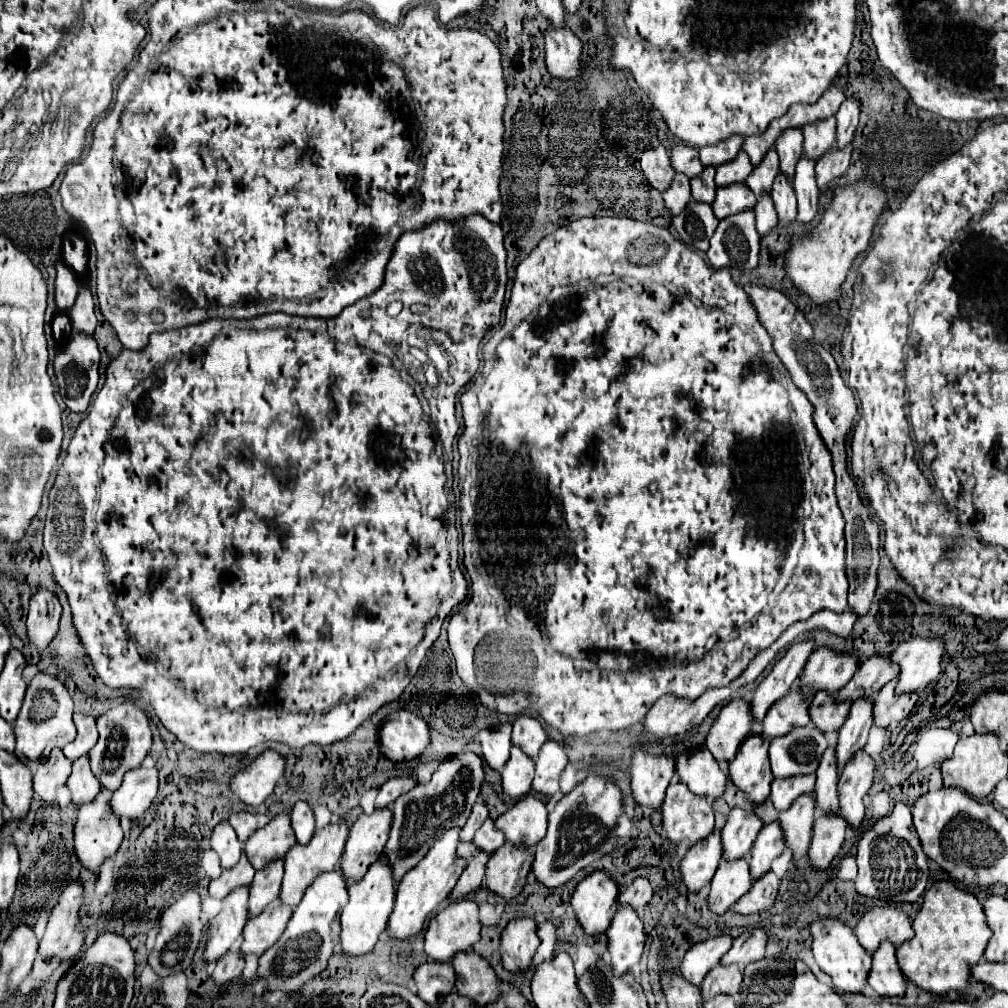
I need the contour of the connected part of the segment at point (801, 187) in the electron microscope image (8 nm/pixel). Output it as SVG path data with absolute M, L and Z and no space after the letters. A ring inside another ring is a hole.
M802 156L802 160L796 166L796 176L792 180L796 198L798 198L798 224L808 224L814 220L818 212L818 186L816 186L816 174L814 174L814 160L808 160Z

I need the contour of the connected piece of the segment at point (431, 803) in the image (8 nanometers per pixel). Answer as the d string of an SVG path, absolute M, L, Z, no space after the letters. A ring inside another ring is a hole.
M464 752L452 760L440 762L426 786L414 786L410 792L406 792L394 802L392 828L390 838L384 846L384 856L388 864L392 864L396 884L400 884L404 874L426 856L426 852L432 848L438 836L442 836L448 828L466 824L470 810L476 798L480 796L482 782L484 782L482 760L472 752Z

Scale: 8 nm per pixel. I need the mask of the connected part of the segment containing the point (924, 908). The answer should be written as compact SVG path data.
M936 882L924 894L924 902L914 918L914 932L916 936L896 950L896 958L908 980L938 996L946 996L950 990L964 992L968 988L970 968L978 964L992 936L978 898L956 888L952 882Z

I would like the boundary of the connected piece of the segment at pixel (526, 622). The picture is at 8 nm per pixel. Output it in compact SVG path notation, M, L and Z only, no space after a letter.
M580 218L574 220L554 234L546 236L536 250L524 258L514 276L510 304L506 308L504 326L498 330L484 346L484 370L476 376L474 384L462 394L462 410L464 410L464 434L458 440L460 448L460 464L458 464L458 490L460 490L460 524L462 524L462 544L464 544L464 566L470 576L470 590L472 600L450 618L448 626L448 642L454 654L456 670L462 682L470 688L472 694L480 698L480 704L488 710L496 710L500 714L526 714L526 710L534 716L540 716L548 726L560 730L564 736L588 736L592 732L616 732L626 730L644 720L650 706L664 694L674 694L678 698L696 700L708 688L722 688L736 680L750 660L772 642L776 642L782 632L800 620L808 620L818 610L834 610L844 612L846 594L848 594L848 580L844 576L844 518L836 504L834 496L834 472L832 472L832 456L820 440L812 420L812 404L800 392L780 358L772 348L772 338L768 336L766 328L758 322L756 310L752 308L746 292L732 280L730 272L724 270L710 270L710 266L702 260L700 254L690 250L684 242L676 240L666 228L630 220L630 218Z

